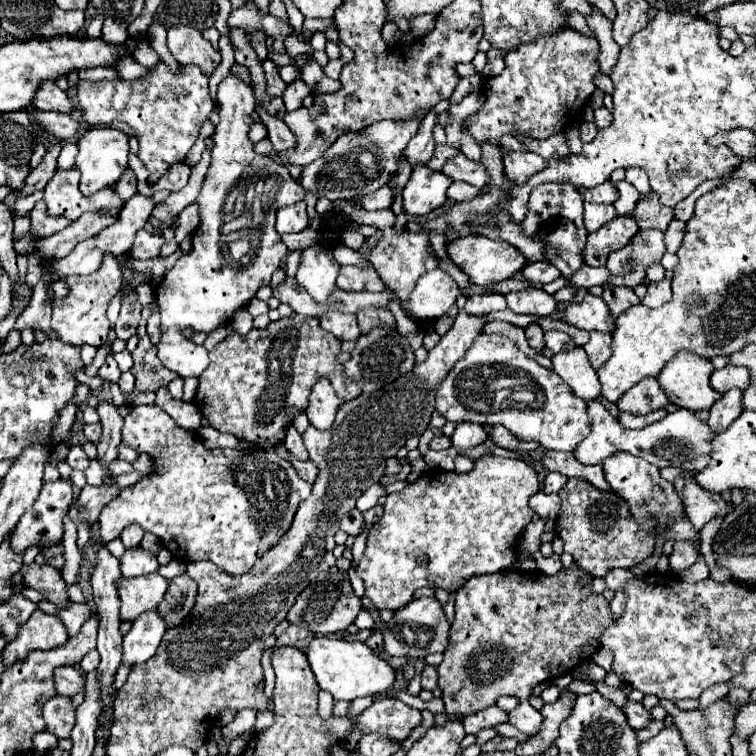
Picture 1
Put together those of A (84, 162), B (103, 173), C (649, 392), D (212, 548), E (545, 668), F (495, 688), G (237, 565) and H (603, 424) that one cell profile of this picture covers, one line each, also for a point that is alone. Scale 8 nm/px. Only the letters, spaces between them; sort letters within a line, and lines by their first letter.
A B
C
D G
E F
H

